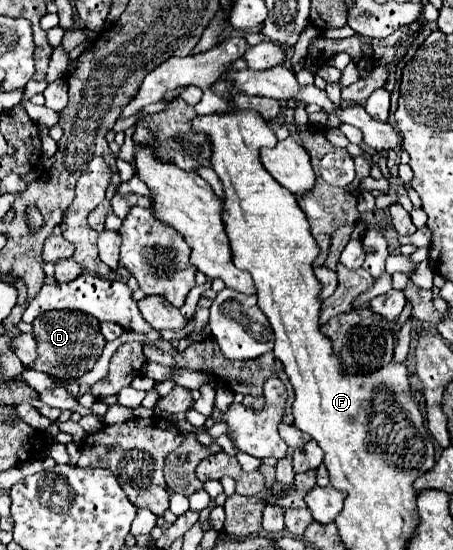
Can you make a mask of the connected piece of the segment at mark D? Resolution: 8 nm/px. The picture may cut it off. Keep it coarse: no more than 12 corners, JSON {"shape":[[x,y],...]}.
{"shape":[[52,309],[32,321],[32,369],[72,381],[100,359],[98,319]]}

